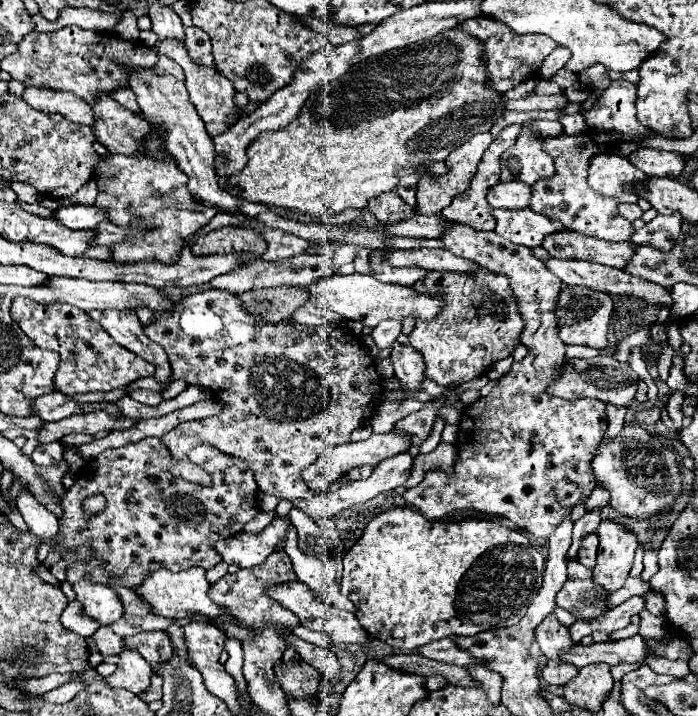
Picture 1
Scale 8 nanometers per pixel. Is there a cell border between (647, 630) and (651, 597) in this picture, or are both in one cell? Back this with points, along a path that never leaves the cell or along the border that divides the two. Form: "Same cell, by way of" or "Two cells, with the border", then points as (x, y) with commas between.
Two cells, with the border (646, 609), (651, 614), (654, 614), (654, 617), (664, 618)

